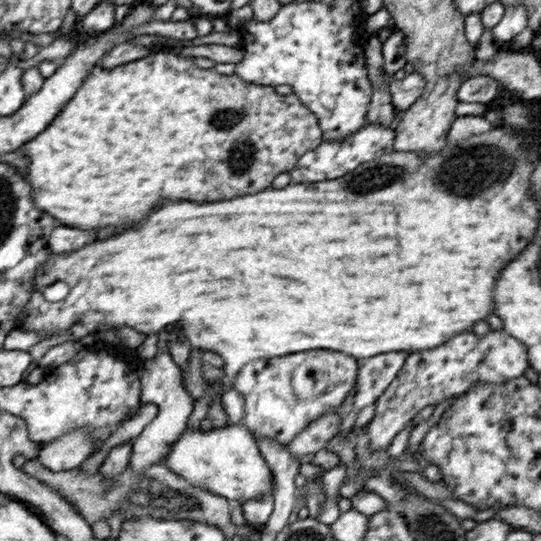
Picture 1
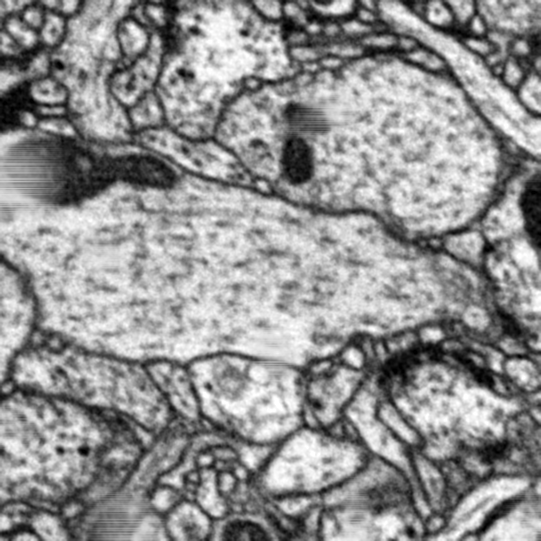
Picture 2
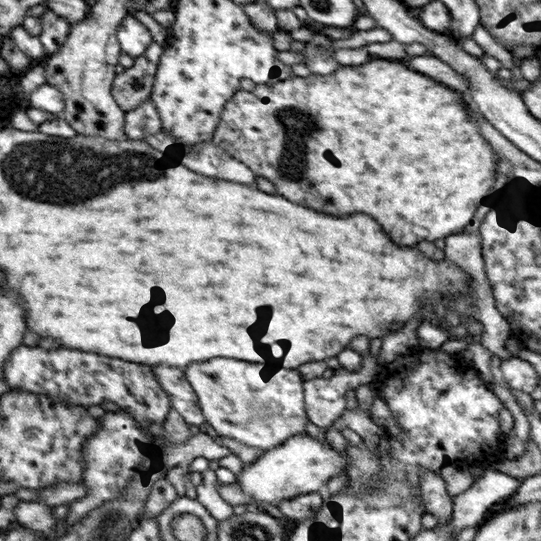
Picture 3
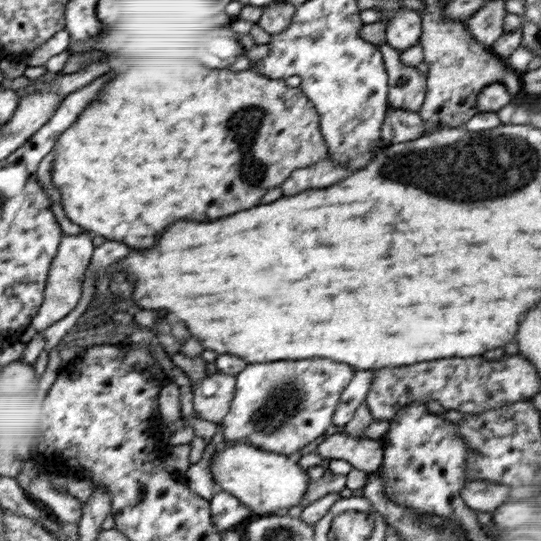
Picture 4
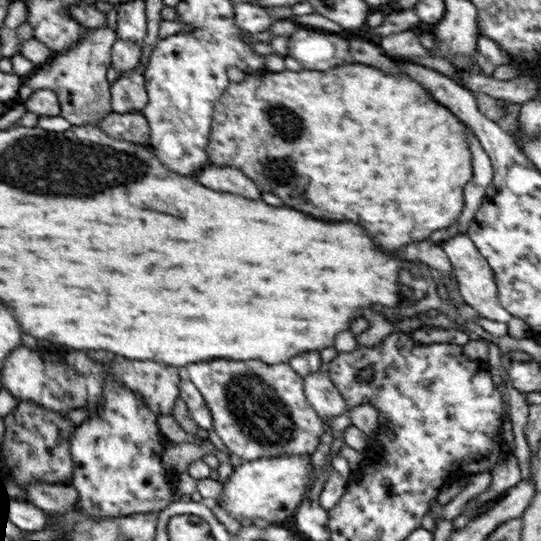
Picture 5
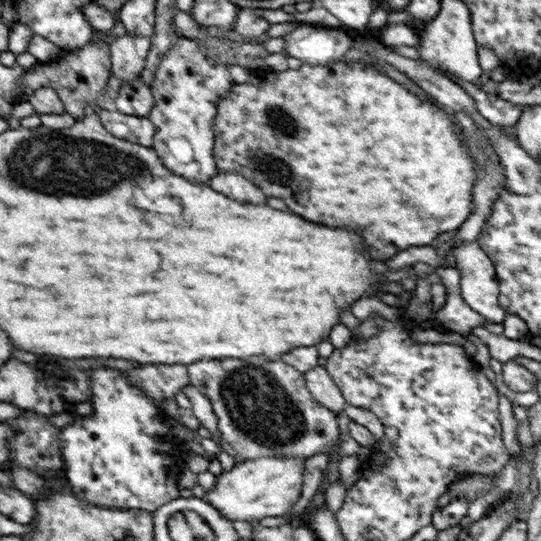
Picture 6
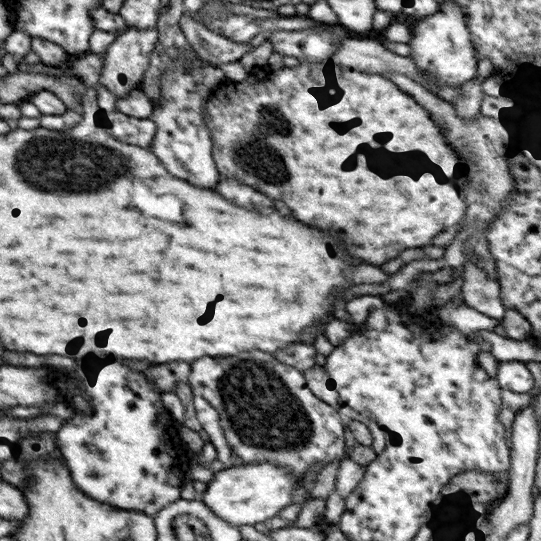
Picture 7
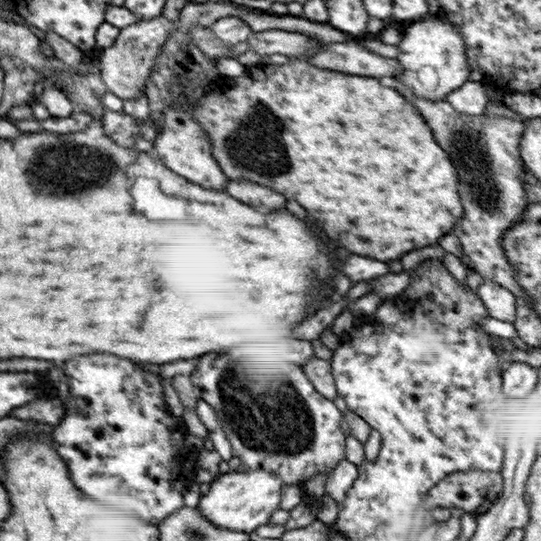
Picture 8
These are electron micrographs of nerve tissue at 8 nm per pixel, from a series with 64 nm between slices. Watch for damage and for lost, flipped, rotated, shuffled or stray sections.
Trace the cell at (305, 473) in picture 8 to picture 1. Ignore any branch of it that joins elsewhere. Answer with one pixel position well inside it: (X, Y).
(278, 398)

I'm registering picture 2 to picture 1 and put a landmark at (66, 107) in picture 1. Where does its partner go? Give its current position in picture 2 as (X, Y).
(475, 105)

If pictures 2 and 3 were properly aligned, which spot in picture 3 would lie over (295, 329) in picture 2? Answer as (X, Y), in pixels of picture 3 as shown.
(293, 333)

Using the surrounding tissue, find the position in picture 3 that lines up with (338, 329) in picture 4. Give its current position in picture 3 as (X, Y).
(200, 329)

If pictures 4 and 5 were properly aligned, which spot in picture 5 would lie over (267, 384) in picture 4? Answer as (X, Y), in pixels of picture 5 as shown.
(271, 386)

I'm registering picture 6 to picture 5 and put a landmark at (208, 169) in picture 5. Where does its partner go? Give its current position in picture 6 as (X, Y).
(214, 170)

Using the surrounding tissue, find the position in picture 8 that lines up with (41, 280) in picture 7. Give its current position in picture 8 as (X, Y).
(36, 289)

